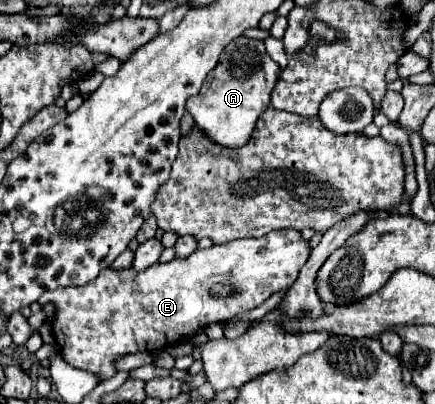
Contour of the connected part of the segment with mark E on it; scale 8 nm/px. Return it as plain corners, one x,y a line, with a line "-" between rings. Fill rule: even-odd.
278,229
260,239
196,249
184,259
154,263
144,271
106,267
88,285
60,287
52,295
42,295
38,303
52,303
56,307
52,331
64,359
72,367
98,373
100,379
110,379
116,373
114,359
118,355
172,345
186,335
204,331
210,323
230,321
262,305
272,293
288,289
308,261
308,255
308,241
298,231
-
214,285
228,285
230,295
216,299
212,293

